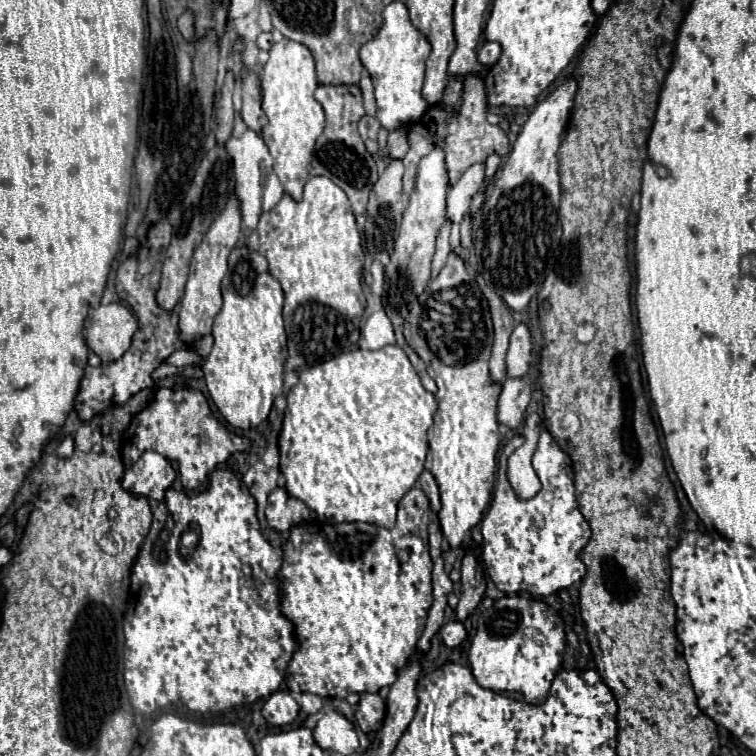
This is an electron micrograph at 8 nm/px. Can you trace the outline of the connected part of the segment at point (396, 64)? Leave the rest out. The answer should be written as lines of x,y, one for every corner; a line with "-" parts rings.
393,1
383,9
383,23
379,33
361,47
361,63
371,75
375,85
377,119
387,131
395,131
401,125
419,121
429,103
423,99
423,79
425,79
425,59
431,53
427,37
413,27
407,7
401,1

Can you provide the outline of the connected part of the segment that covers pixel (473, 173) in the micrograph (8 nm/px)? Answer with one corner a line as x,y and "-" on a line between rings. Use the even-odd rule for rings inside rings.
475,163
449,189
449,193
447,193
447,217
451,221
459,223
463,219
463,215
469,211
471,197
473,197
473,193
479,191
483,179
485,179
485,165
483,163

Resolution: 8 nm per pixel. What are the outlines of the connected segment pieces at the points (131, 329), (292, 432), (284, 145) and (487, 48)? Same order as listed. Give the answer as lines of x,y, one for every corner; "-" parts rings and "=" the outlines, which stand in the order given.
123,303
99,305
89,311
85,319
85,341
107,365
123,357
137,331
137,319
=
374,261
371,268
374,282
367,290
364,288
366,307
357,343
351,345
349,351
319,365
306,367
301,373
291,371
284,374
287,409
279,437
279,451
281,473
287,479
285,487
291,497
301,499
309,509
313,509
319,521
331,525
345,521
377,523
387,529
395,525
397,503
415,485
417,477
423,471
427,455
427,429
431,427
433,413
437,409
435,397
423,389
421,379
415,373
405,351
399,345
369,349
361,333
365,321
373,313
385,311
382,304
384,274
381,274
384,273
384,268
380,265
=
283,37
269,49
269,61
265,63
259,77
263,89
263,111
267,115
267,125
263,127
261,137
269,147
269,153
275,161
273,171
277,173
285,193
299,201
303,185
309,179
315,141
325,127
323,107
313,97
317,89
313,55
305,45
=
487,41
481,49
479,49
479,61
487,67
491,67
497,59
501,57
501,45
495,41

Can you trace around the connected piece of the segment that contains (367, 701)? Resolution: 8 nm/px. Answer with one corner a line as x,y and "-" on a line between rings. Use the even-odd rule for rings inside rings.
361,695
359,705
361,707
357,707
357,715
355,715
359,727
365,733
377,731
385,717
385,701
379,695

